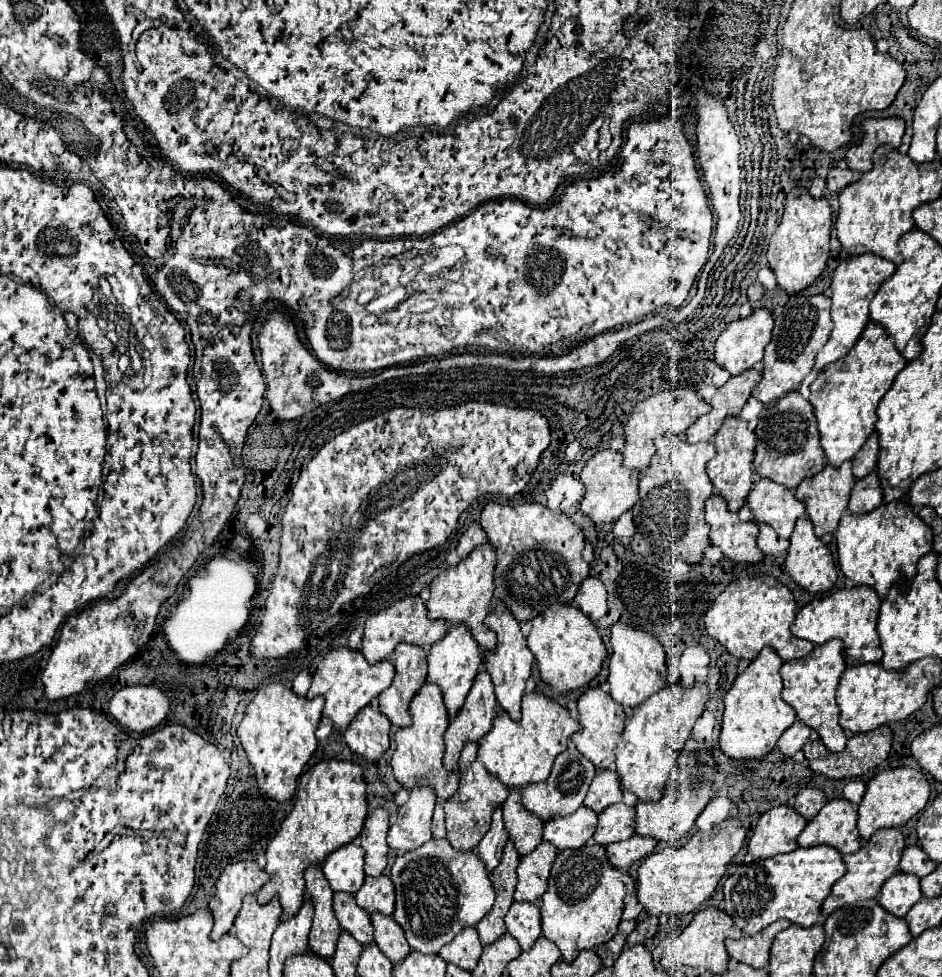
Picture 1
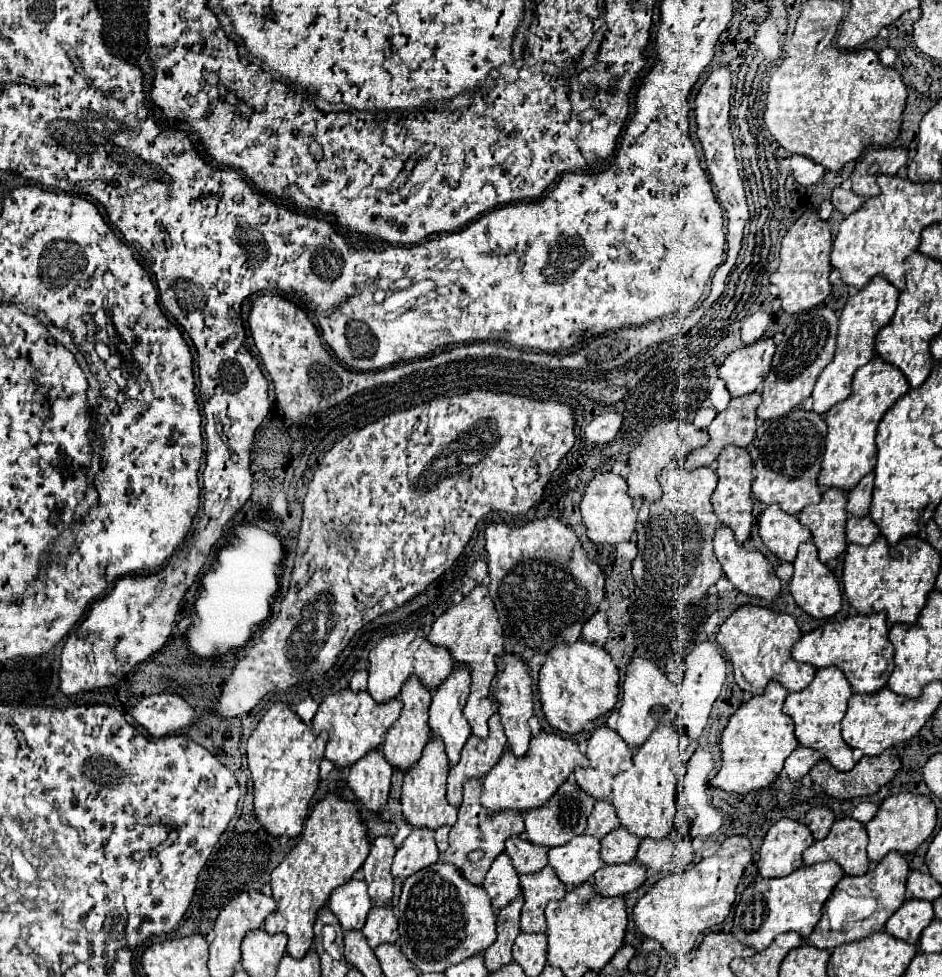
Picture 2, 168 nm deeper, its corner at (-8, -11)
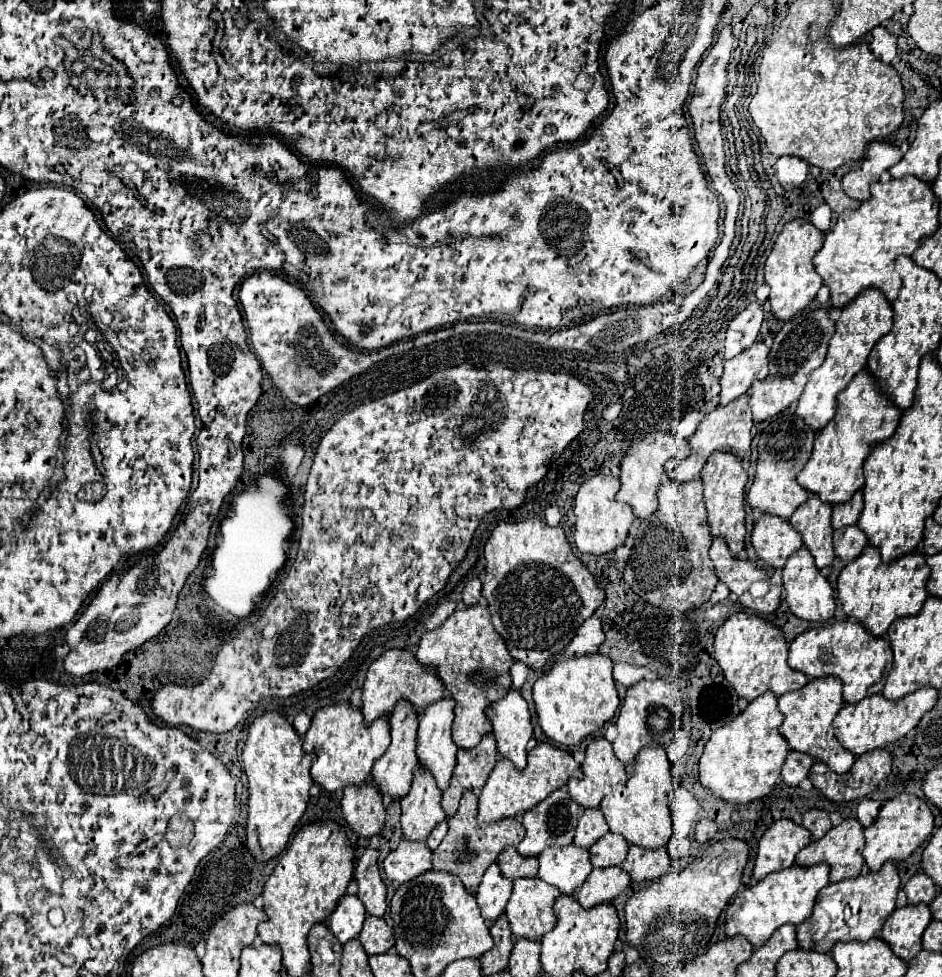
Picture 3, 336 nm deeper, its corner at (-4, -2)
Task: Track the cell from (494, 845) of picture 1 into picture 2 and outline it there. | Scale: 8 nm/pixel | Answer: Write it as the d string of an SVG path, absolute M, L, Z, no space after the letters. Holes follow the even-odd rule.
M506 852L498 856L498 860L492 862L492 868L486 874L484 890L490 896L494 912L508 906L512 900L516 900L522 894L518 874L512 868L510 858L506 858Z

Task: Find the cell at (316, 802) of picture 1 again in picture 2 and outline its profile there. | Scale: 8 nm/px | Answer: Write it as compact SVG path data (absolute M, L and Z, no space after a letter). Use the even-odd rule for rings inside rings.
M328 794L320 800L304 822L304 830L300 834L300 842L296 848L286 854L282 864L272 872L272 898L278 908L272 916L266 918L264 930L268 934L286 934L288 946L286 952L300 960L312 948L314 932L312 926L316 922L316 914L322 906L328 904L332 890L350 882L352 874L362 866L370 850L370 842L366 836L366 826L356 812L352 802L338 798L336 794Z

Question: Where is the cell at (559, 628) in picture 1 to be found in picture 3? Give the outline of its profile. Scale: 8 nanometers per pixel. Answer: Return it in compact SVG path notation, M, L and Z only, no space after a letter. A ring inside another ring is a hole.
M600 653L582 655L582 657L570 657L570 659L556 659L552 669L548 669L536 683L534 683L534 703L538 713L538 723L542 731L556 743L562 745L578 745L584 737L598 731L612 715L616 713L620 699L618 691L612 679L612 661Z

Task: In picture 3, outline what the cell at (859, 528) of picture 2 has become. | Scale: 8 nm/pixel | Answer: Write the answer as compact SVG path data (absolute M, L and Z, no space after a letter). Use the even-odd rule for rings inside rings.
M856 525L834 531L834 551L840 559L850 561L858 557L866 545L868 545L868 539Z

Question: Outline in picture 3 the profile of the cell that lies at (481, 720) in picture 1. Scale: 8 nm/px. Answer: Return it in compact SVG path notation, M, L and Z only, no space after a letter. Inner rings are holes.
M486 733L474 749L458 749L458 763L452 775L450 787L444 791L442 809L452 817L458 809L460 797L466 789L482 789L494 763L496 763L496 745L494 735Z

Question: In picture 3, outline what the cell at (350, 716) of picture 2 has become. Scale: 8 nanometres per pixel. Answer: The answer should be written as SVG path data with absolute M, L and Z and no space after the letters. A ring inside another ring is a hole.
M344 701L318 709L312 717L310 729L304 735L304 751L316 753L316 761L312 763L312 779L328 793L342 791L350 783L362 785L368 779L374 761L386 751L388 745L388 717L378 717L374 725L366 725L362 721L362 711Z

